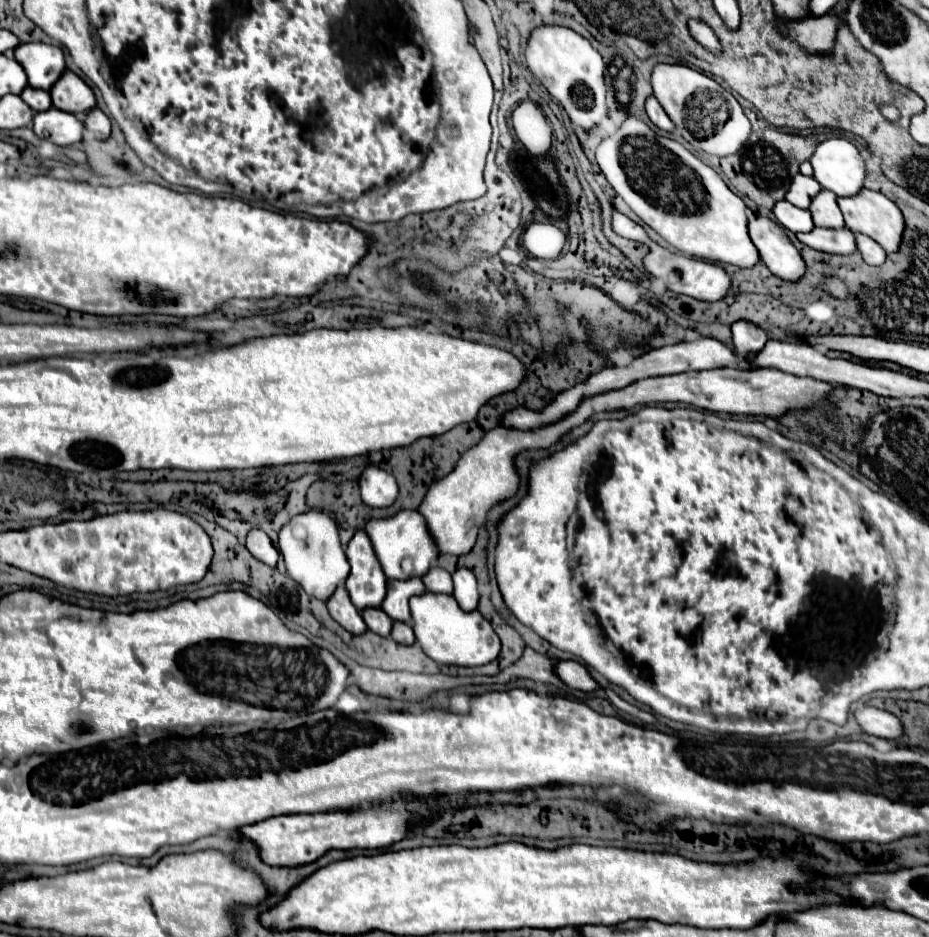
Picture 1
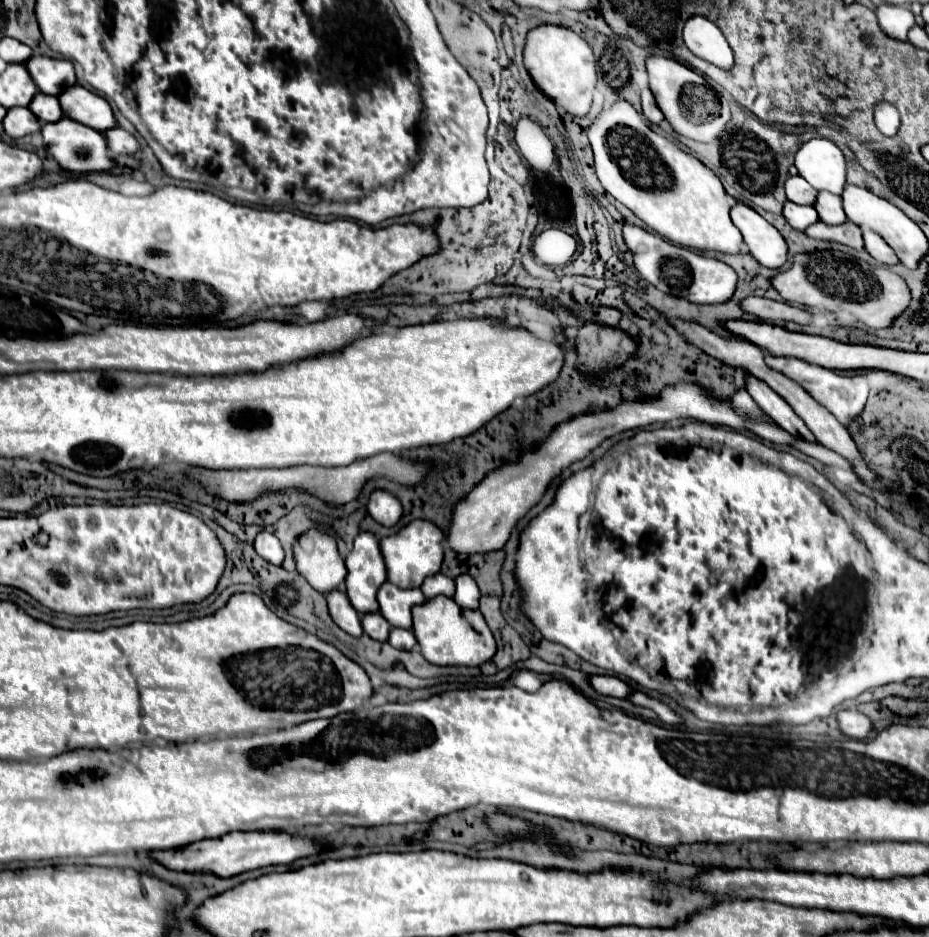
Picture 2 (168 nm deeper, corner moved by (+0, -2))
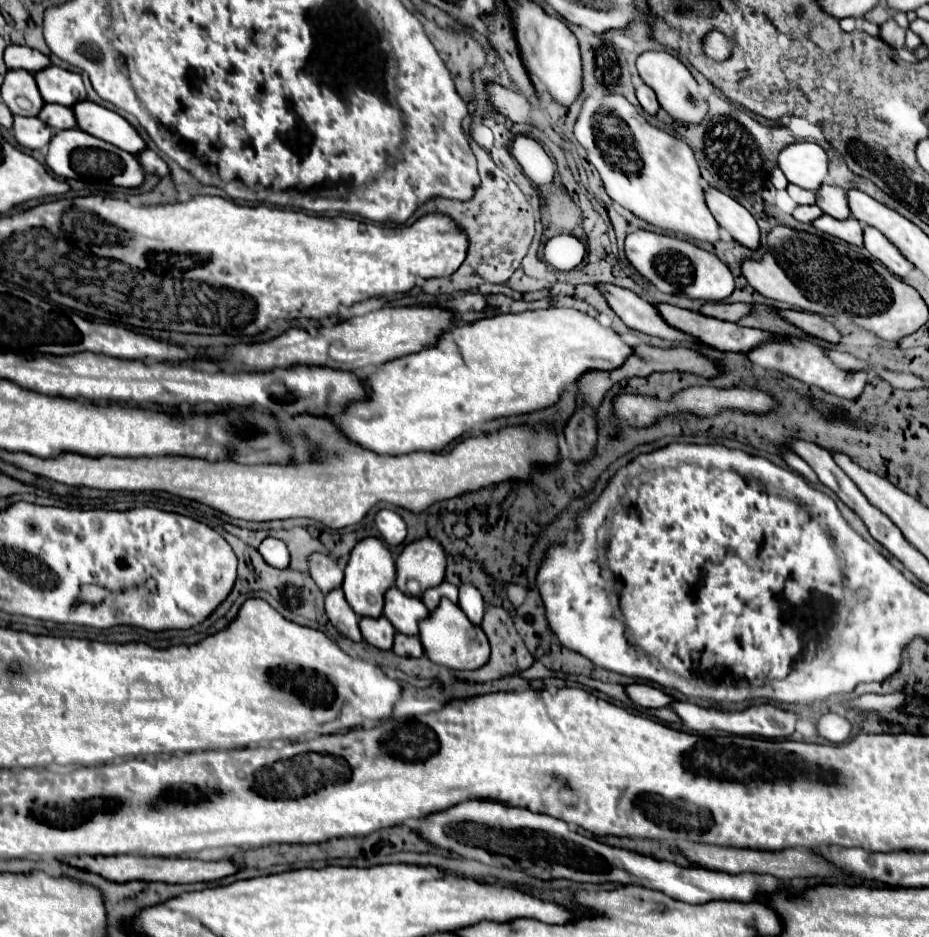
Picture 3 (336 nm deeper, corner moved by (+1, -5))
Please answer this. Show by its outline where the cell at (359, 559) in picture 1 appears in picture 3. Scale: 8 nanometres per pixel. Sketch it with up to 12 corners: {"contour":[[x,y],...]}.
{"contour":[[378,537],[352,549],[342,583],[360,617],[380,617],[396,577]]}

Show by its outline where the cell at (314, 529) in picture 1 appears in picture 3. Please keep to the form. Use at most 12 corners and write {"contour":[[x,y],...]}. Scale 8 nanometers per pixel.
{"contour":[[312,553],[308,573],[324,595],[342,585],[344,569],[330,555]]}

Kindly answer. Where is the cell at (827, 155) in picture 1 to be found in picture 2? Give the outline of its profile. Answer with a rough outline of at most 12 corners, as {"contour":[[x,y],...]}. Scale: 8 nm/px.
{"contour":[[825,138],[795,152],[815,190],[841,194],[845,156]]}

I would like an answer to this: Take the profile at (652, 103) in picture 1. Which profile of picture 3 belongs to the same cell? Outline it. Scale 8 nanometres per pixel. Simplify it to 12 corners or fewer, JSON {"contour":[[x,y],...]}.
{"contour":[[648,85],[636,89],[642,109],[656,115],[660,109],[654,91]]}

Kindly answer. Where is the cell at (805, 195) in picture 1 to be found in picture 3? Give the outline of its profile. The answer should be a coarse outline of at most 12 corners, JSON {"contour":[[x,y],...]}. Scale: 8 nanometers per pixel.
{"contour":[[788,185],[788,195],[798,205],[814,205],[816,197],[796,185]]}

